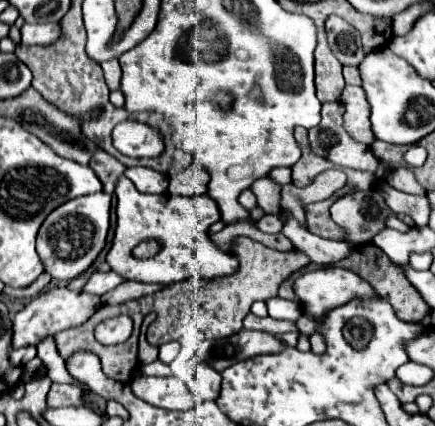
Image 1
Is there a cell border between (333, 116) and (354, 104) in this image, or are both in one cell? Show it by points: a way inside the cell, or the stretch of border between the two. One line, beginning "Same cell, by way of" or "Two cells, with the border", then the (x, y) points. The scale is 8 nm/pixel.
Two cells, with the border (340, 101), (344, 104), (345, 107), (344, 129), (348, 131), (348, 133), (357, 142), (366, 144), (367, 146), (371, 146)

